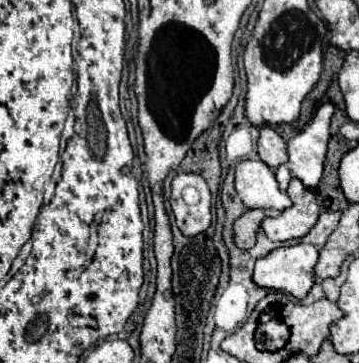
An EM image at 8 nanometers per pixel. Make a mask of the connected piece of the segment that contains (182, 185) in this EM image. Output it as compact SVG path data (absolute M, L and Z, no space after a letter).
M179 173L173 177L171 209L179 231L185 237L197 237L211 225L211 191L197 173Z

